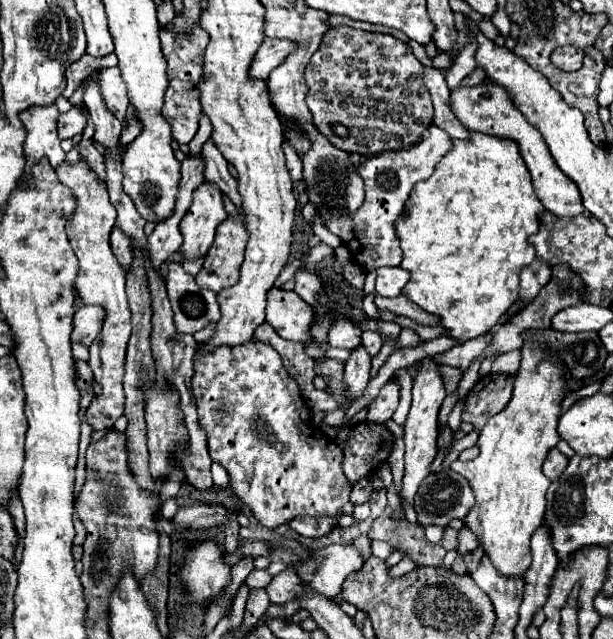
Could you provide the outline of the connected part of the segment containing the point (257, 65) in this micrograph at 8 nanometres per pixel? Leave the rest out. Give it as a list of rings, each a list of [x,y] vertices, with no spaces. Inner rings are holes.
[[[265,38],[265,42],[261,42],[261,48],[257,50],[251,66],[249,66],[249,76],[255,80],[263,80],[267,82],[269,72],[279,66],[285,56],[289,56],[289,52],[295,50],[293,42],[287,40],[273,40],[273,38]]]

